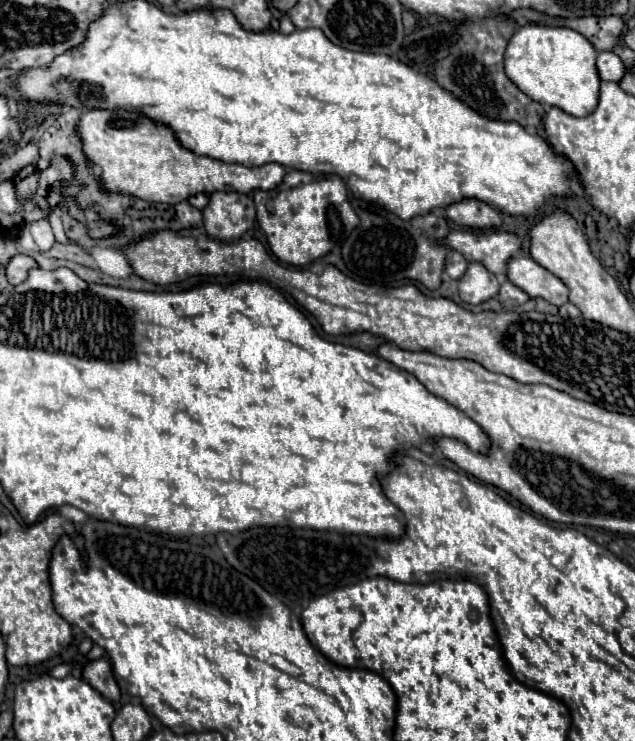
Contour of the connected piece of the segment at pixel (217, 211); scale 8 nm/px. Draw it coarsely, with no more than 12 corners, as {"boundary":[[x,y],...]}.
{"boundary":[[210,194],[204,228],[218,242],[234,242],[256,220],[250,196]]}

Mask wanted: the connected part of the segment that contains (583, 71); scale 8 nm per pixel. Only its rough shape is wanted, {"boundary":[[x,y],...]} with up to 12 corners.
{"boundary":[[526,24],[508,78],[570,116],[598,104],[596,50],[572,28]]}

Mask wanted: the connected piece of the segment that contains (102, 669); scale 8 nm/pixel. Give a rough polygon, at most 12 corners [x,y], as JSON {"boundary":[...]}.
{"boundary":[[110,658],[86,664],[84,678],[106,700],[120,700]]}

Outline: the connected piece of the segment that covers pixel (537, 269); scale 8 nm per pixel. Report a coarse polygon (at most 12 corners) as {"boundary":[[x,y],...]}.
{"boundary":[[512,256],[506,276],[532,298],[568,302],[566,284],[528,256]]}

